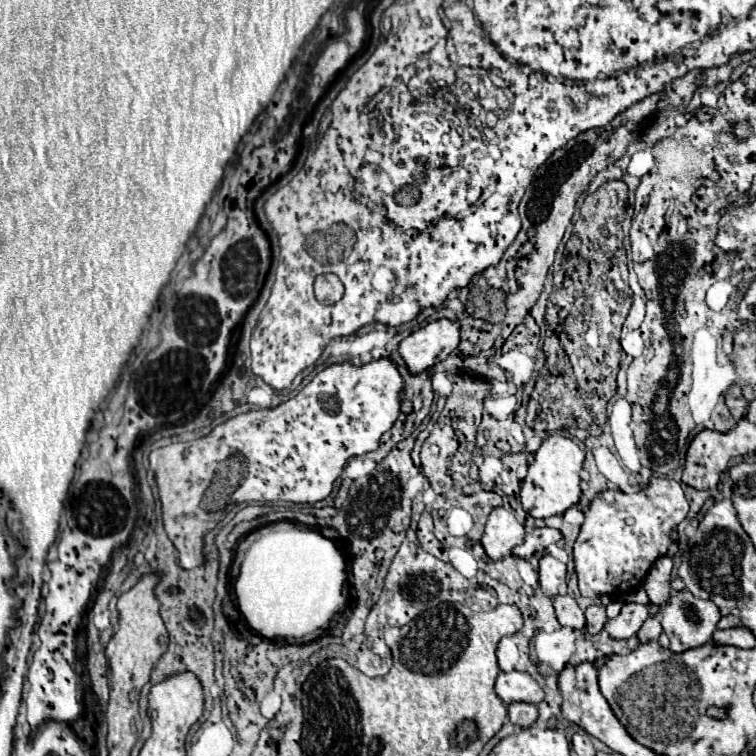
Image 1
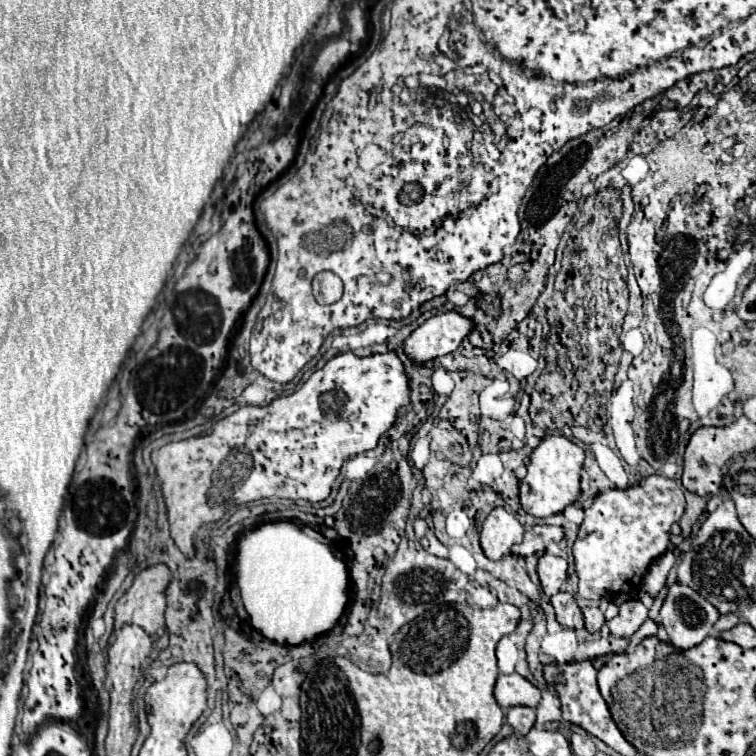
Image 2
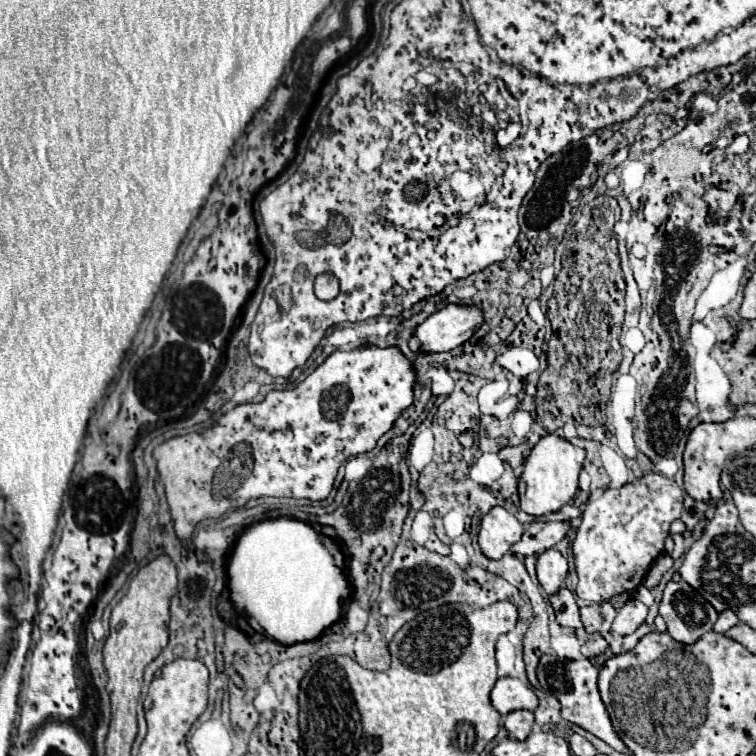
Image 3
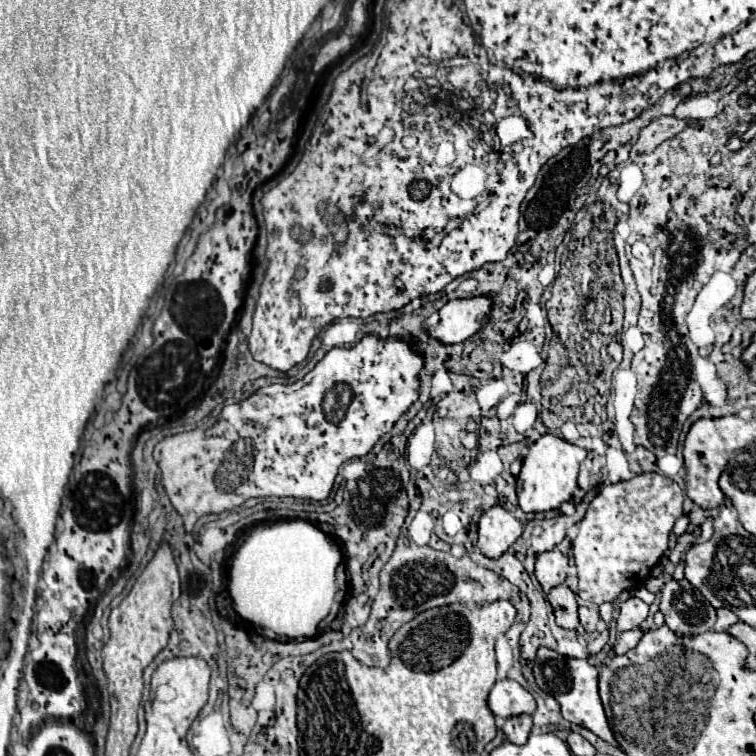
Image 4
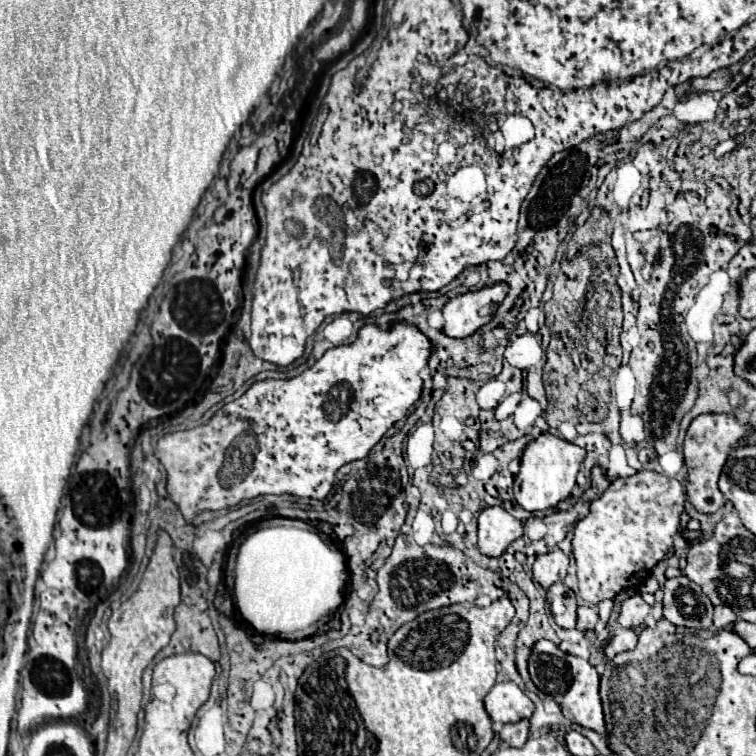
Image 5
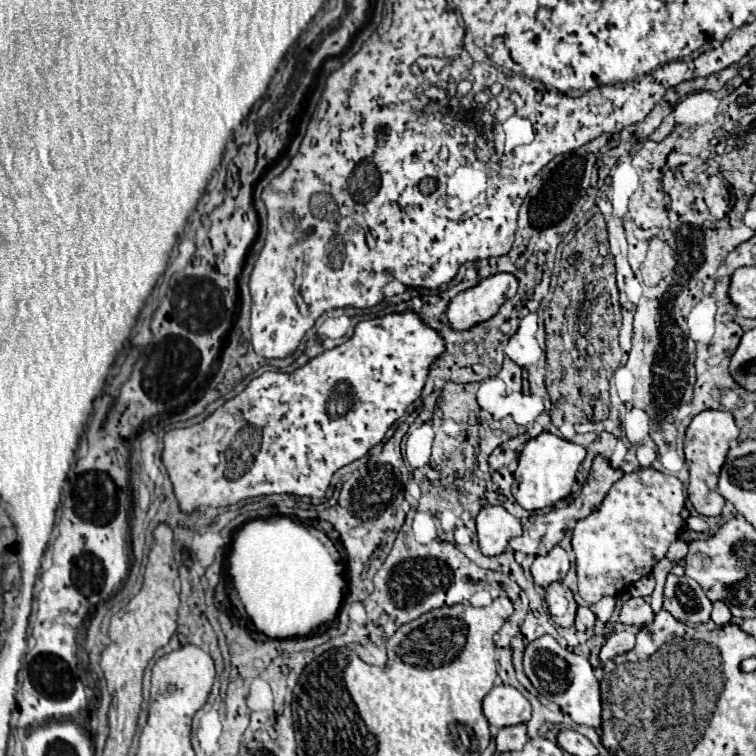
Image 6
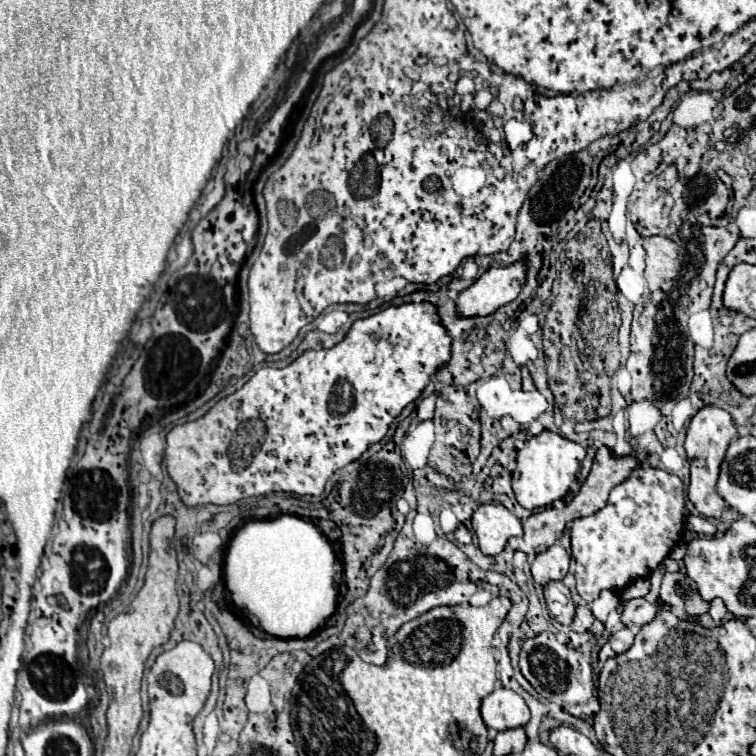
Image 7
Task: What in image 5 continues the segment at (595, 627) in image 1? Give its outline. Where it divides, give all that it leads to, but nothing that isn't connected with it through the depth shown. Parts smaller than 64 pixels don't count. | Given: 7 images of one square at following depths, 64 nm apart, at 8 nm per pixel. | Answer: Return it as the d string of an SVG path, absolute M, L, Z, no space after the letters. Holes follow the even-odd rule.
M579 606L577 609L576 628L580 631L594 630L598 622L598 612L592 606Z

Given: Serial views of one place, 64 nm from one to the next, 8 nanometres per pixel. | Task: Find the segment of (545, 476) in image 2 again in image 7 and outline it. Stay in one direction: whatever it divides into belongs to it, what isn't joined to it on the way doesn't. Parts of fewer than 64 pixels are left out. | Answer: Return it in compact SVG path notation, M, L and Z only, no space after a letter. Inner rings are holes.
M544 430L538 436L530 436L524 442L524 448L518 450L516 470L512 472L512 488L520 506L528 510L536 510L536 508L552 504L554 500L564 498L572 482L576 480L576 472L580 470L584 456L586 456L586 450L580 444L556 432Z

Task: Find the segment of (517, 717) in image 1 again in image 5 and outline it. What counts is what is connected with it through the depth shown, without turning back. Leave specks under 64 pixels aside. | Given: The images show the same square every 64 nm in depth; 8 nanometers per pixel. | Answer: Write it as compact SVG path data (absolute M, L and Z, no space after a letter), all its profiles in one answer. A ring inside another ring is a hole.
M520 720L516 724L506 724L500 730L500 740L504 746L512 746L512 748L522 748L528 740L528 730L530 730L530 722L528 720Z

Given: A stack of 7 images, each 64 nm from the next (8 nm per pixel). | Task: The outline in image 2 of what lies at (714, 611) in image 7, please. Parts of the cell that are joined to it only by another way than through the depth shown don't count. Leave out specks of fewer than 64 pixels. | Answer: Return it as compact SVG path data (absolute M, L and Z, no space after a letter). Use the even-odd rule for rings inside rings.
M724 614L724 616L720 616L720 620L714 624L714 632L730 630L730 628L734 628L738 622L740 622L740 620L738 620L736 614Z

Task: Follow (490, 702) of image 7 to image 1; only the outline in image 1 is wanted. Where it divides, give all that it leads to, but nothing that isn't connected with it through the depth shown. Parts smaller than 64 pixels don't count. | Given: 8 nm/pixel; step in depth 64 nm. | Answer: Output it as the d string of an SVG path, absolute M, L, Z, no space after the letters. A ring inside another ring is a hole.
M500 672L496 678L496 694L508 706L512 702L538 704L544 698L544 690L526 672Z

